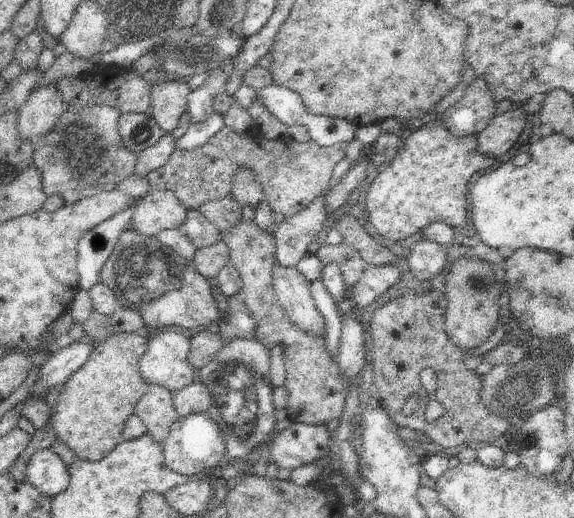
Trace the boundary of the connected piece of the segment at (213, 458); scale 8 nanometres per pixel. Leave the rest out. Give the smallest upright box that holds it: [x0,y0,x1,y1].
[163,412,225,476]

